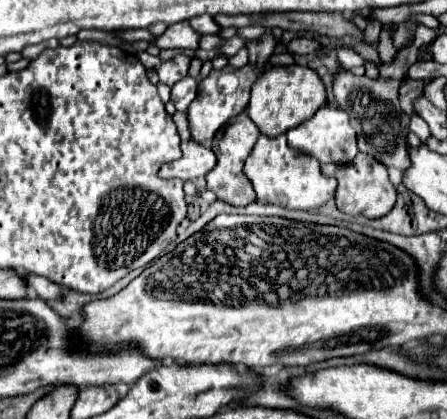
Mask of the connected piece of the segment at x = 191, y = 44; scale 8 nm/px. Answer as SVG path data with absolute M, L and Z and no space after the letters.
M176 22L176 26L170 26L162 36L154 38L150 44L162 48L198 48L202 34L196 34L196 30L188 22Z

